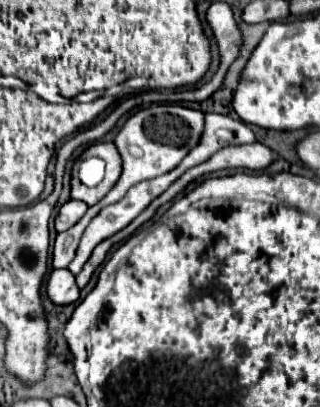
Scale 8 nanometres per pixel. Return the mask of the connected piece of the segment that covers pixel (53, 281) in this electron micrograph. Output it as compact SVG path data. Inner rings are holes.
M68 269L52 271L46 283L46 293L52 303L56 305L68 305L74 303L80 297L80 289L76 287L74 275Z

